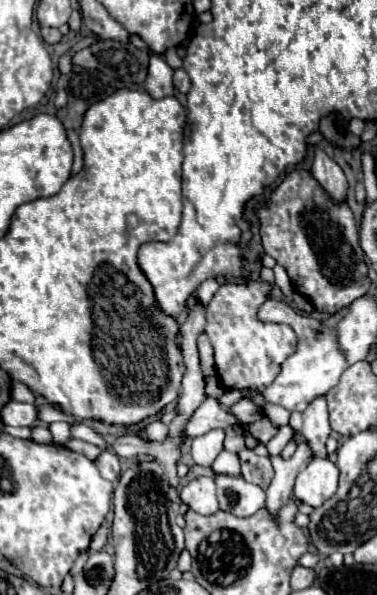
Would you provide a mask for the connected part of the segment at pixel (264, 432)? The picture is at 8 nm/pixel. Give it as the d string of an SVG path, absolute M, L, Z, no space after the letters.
M262 417L260 421L256 421L256 423L248 425L248 427L250 427L252 437L256 437L260 443L268 443L278 433L278 427L272 425L268 417Z

